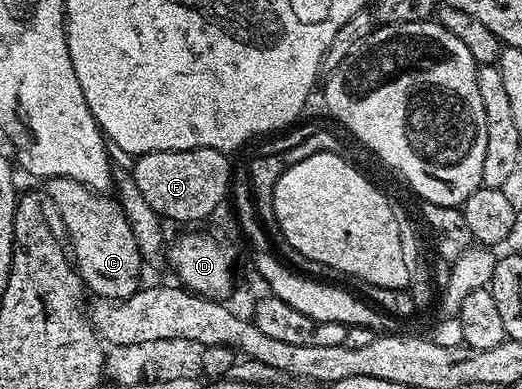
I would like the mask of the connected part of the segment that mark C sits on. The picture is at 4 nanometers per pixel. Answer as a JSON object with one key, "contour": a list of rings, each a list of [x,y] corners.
{"contour":[[[48,179],[45,187],[48,195],[46,198],[49,203],[51,198],[51,203],[67,230],[66,242],[86,290],[90,294],[92,291],[92,296],[100,299],[127,299],[140,290],[139,270],[143,271],[145,266],[133,239],[133,231],[116,200],[83,187],[72,179]]]}

